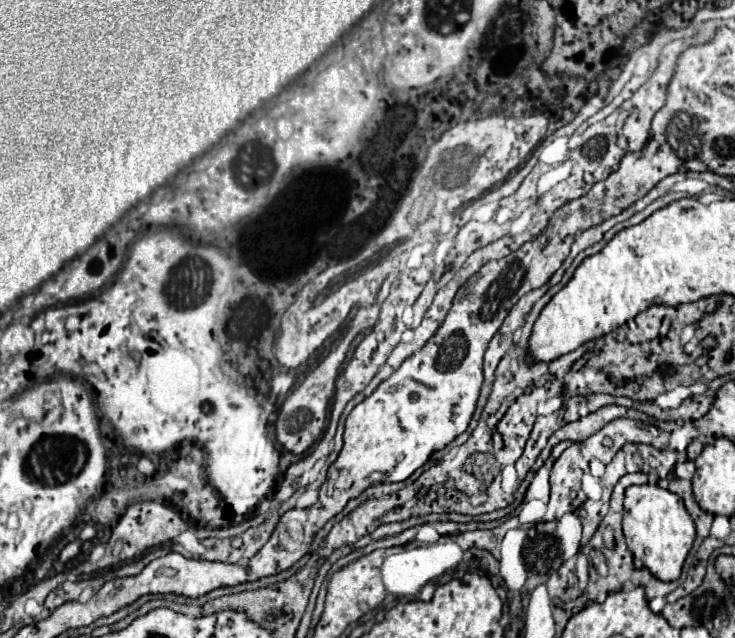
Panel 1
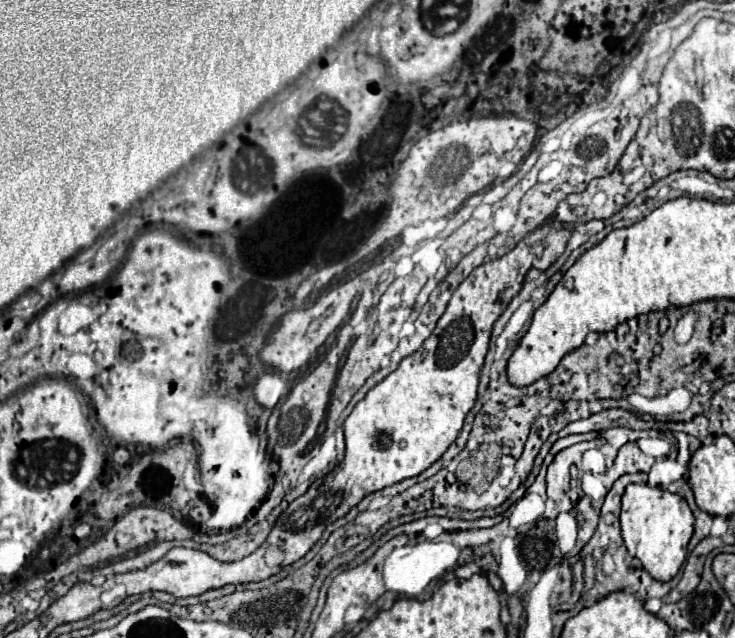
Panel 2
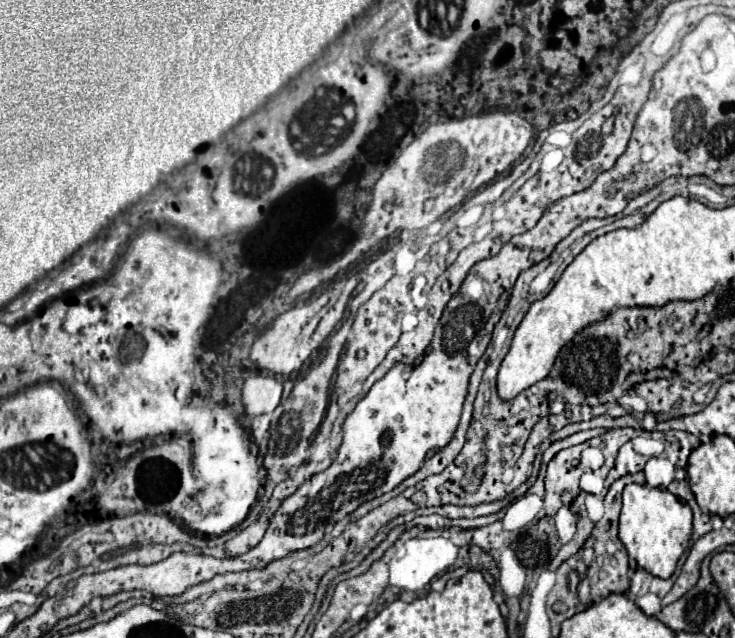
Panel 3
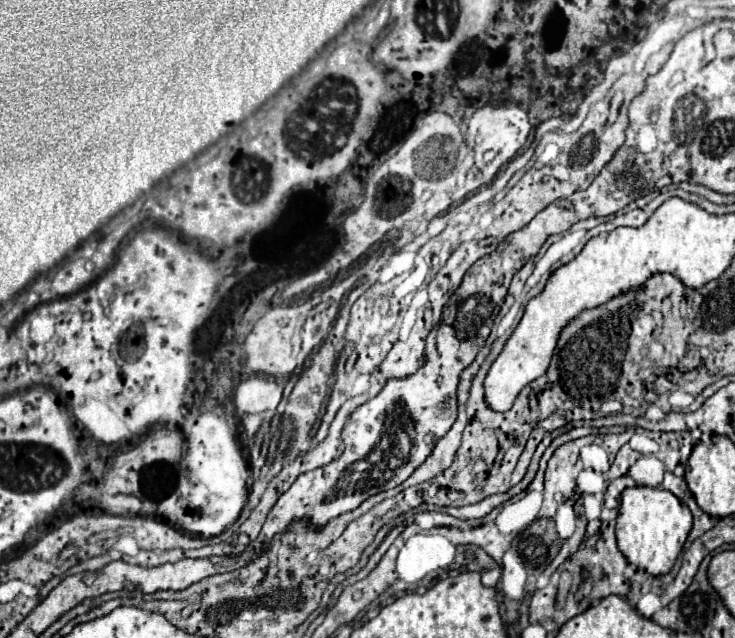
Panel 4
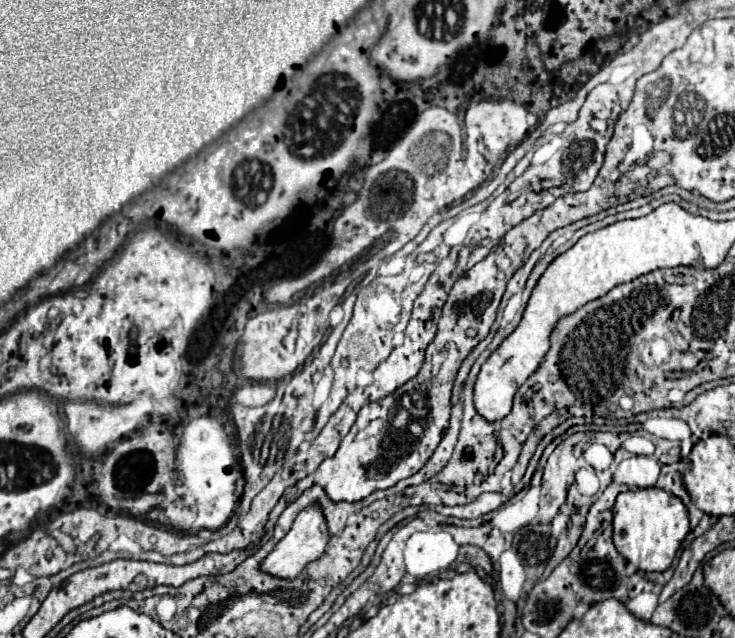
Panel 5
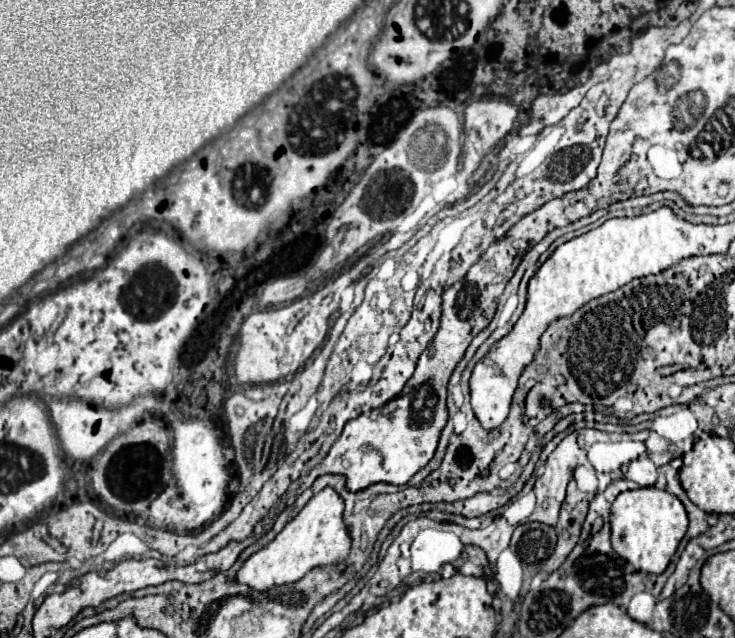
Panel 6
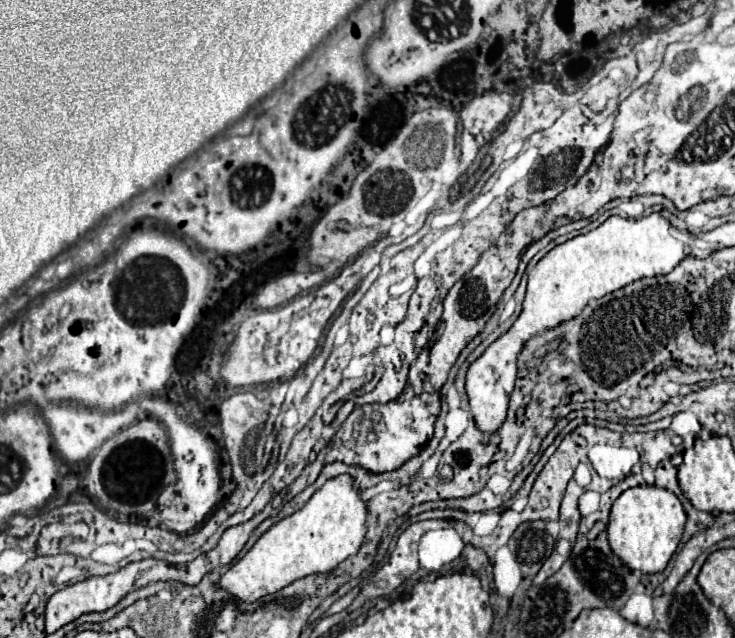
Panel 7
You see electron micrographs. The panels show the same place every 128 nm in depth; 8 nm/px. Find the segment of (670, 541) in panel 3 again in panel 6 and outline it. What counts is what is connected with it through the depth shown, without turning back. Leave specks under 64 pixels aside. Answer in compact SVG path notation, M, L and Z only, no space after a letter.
M648 486L626 490L614 500L610 512L610 528L612 548L618 556L628 560L638 572L662 574L688 530L688 516L684 504L676 496L658 490L656 486Z

